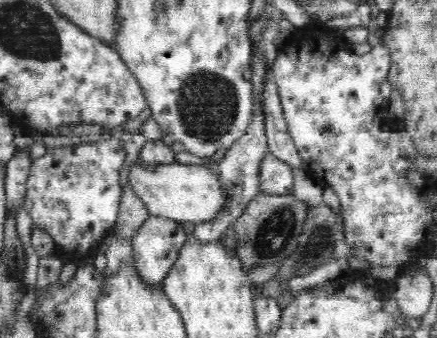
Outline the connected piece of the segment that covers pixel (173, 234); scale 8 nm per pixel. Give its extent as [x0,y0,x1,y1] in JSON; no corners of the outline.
[132,215,187,288]

